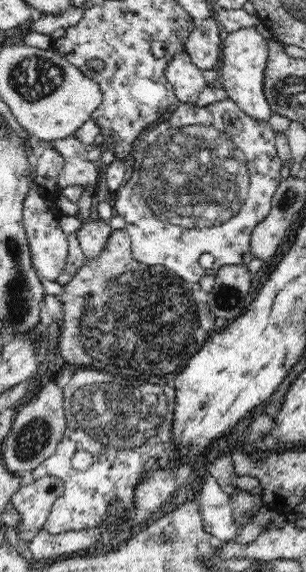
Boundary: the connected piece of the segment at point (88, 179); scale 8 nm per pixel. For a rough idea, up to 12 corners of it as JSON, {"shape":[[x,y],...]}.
{"shape":[[75,134],[48,144],[64,159],[60,189],[95,188],[99,170]]}

